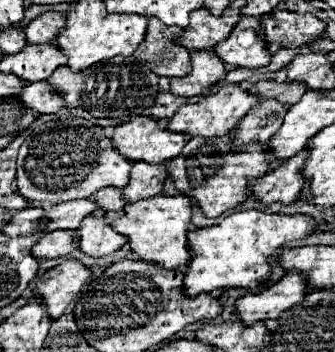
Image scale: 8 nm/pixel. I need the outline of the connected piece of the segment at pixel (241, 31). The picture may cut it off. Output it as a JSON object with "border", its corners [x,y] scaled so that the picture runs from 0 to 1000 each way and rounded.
{"border":[[[731,45],[731,51],[713,63],[713,74],[696,85],[696,97],[690,97],[672,119],[654,119],[636,142],[648,148],[648,159],[672,165],[678,182],[719,188],[719,193],[779,193],[779,188],[797,188],[797,182],[809,176],[809,159],[815,159],[815,153],[803,148],[803,136],[797,136],[791,108],[779,102],[779,68],[773,68],[773,57],[767,57],[767,51],[743,51],[743,45]]]}

